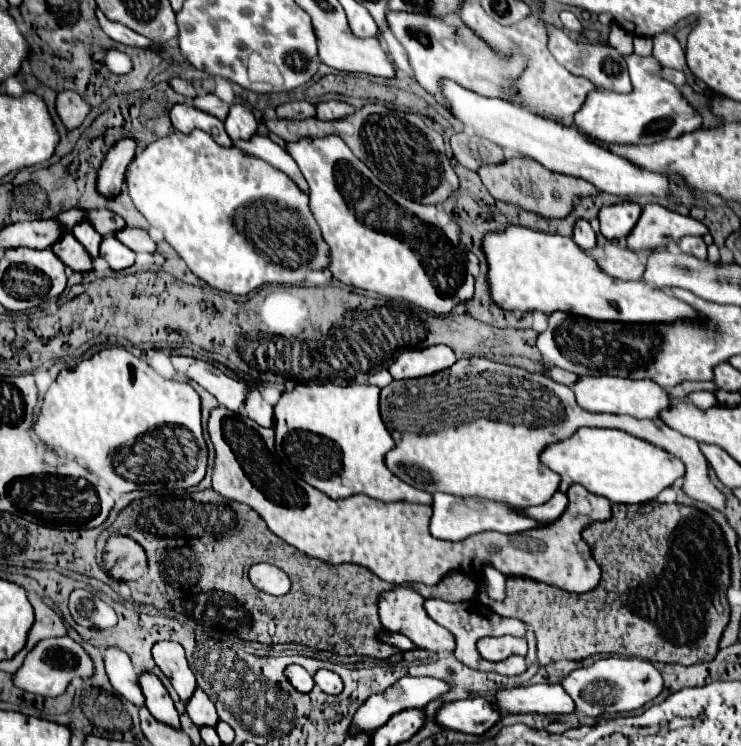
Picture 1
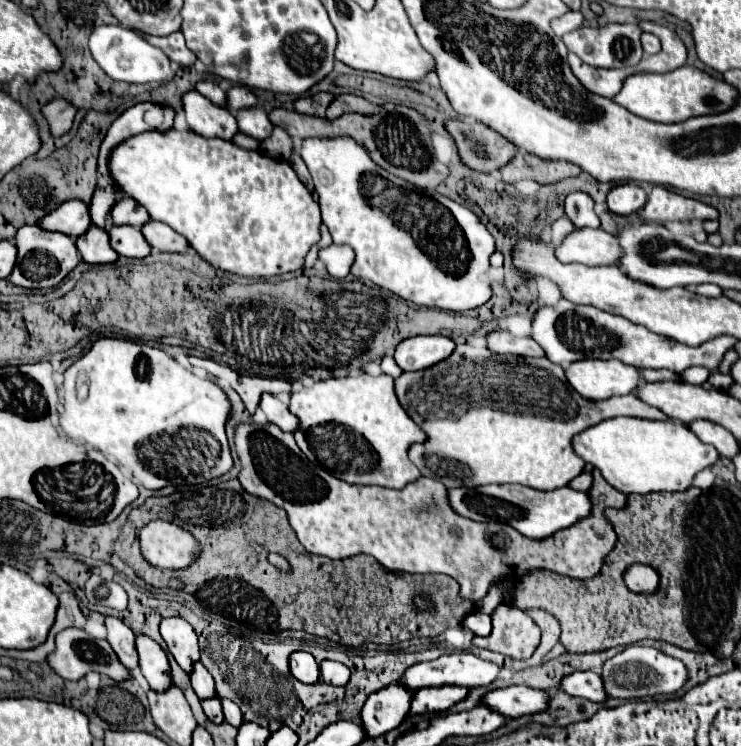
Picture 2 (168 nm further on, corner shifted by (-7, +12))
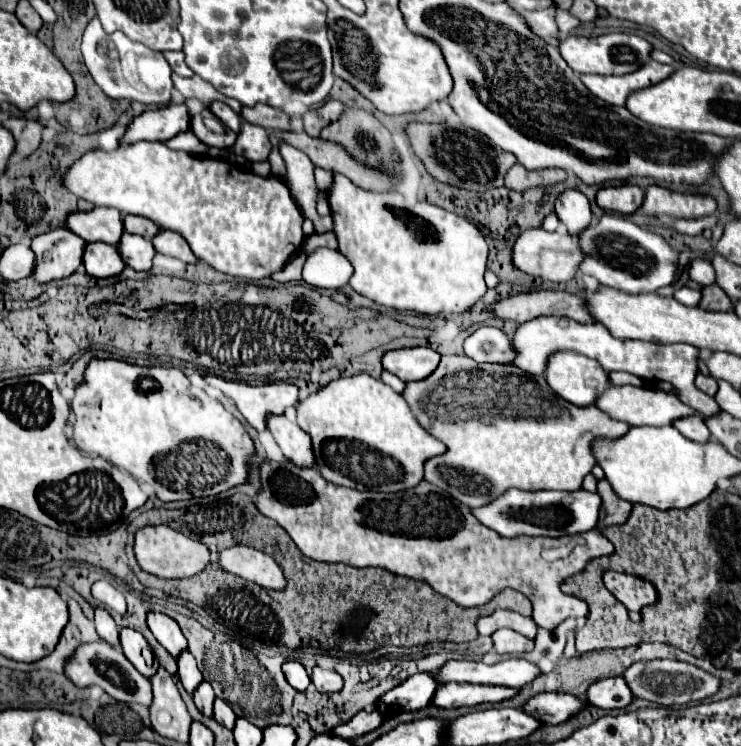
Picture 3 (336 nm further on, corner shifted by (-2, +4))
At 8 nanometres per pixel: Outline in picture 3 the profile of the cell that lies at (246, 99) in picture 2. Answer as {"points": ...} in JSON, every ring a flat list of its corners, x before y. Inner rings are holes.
{"points":[[256,104,252,108,242,108,242,116,246,122,262,126,266,130,292,130,290,126,290,116,284,114,282,110,264,106,264,104]]}

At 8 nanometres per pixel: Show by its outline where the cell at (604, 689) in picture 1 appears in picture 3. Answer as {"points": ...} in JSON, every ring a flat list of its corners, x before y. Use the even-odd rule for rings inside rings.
{"points":[[650,660,650,662,638,662,632,664,626,672,624,678,632,692,636,692,636,698,650,700,658,706,672,706,672,704,688,704,696,700,704,700,714,696,720,690,720,678,694,666,688,662,680,660]]}

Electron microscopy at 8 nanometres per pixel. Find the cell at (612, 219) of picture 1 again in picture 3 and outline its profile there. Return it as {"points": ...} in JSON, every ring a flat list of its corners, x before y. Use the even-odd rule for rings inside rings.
{"points":[[622,184,622,186,606,186,600,188,596,194,596,202,600,208,618,214,632,214,642,206,644,190,636,184]]}

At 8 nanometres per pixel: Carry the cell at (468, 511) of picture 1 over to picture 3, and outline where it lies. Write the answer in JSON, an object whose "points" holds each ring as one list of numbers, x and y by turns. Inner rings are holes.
{"points":[[508,490,494,502,482,508,474,508,474,516,488,528,496,530,500,536,514,538,520,534,528,536,568,536,588,532,598,522,600,510,600,496,588,490,576,492,554,492,554,490,540,490,540,492,524,492,524,490]]}

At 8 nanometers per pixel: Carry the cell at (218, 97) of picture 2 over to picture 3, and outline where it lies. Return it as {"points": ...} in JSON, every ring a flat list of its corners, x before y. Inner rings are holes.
{"points":[[214,102,212,106,210,106,210,110,212,110,212,114,214,116,218,116,220,120,222,120,222,124,226,126,226,128,230,128,232,132,240,132,240,118,236,116,236,112,230,108,230,106,226,106,226,104,222,104,222,102]]}

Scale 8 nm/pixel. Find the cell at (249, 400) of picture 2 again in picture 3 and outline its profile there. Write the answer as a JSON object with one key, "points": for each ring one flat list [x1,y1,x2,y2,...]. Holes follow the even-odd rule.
{"points":[[212,378,210,382,236,402,242,416,258,432,266,430,268,416,284,414,286,408,298,402,298,386,288,382,274,382,274,384,262,384,262,386,228,382,222,378,218,380]]}

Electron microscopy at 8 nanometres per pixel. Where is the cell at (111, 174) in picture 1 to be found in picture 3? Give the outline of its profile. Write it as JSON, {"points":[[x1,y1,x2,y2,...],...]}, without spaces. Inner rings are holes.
{"points":[[170,104,160,110,148,110,132,120,120,138,120,144,134,144,136,140,170,140,176,134,190,130,190,118,186,104]]}

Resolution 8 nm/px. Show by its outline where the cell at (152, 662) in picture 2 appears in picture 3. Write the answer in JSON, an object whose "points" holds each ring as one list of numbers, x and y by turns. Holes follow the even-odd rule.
{"points":[[120,628,120,644,122,644,122,652,124,656,134,664,134,668,138,668,140,674,144,676,154,676,156,670,158,670,158,660,154,658,152,664,146,662,144,654,146,650,150,650,146,638,138,632,138,630,132,630,132,628]]}

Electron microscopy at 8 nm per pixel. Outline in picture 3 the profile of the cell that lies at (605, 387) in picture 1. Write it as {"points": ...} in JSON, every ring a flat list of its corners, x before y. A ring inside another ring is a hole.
{"points":[[558,350,548,358,544,376,548,386,576,406,590,406,610,382,606,372,586,356,572,350]]}

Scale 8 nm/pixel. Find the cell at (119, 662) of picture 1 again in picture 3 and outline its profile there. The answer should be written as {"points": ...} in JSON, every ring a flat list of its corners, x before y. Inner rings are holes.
{"points":[[100,606,94,610,94,624,96,624,96,632,100,634,102,640,106,640,112,646,118,646,118,626,112,620,112,616]]}

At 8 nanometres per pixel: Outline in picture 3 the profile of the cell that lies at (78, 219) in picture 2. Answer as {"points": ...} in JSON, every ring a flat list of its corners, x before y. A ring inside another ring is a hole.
{"points":[[94,208,90,212,74,212,66,226,86,242,118,244,124,234,124,220,116,208]]}

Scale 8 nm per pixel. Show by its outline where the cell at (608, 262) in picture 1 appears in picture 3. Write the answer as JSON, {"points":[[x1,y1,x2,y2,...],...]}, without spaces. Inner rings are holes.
{"points":[[532,228,532,230,524,230,514,246,512,246,512,264,534,276,534,278,542,278,542,280,550,280,550,282,568,282,574,278,578,264,584,260,584,252,580,252,576,238,570,234,558,234,558,232,546,232,544,228]]}

